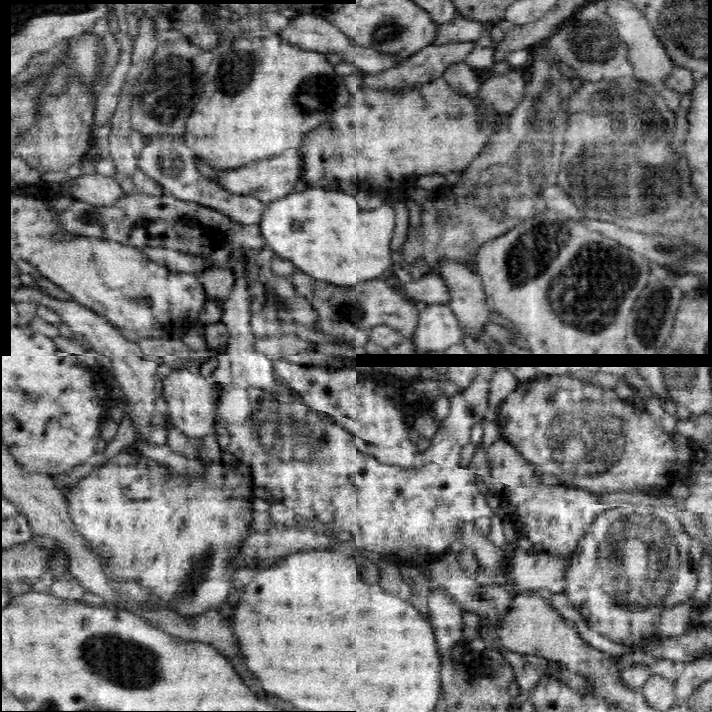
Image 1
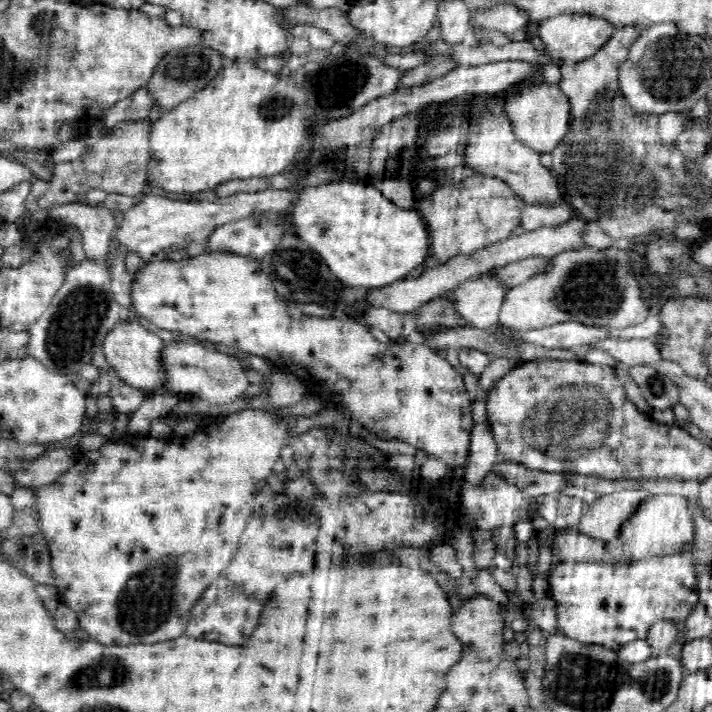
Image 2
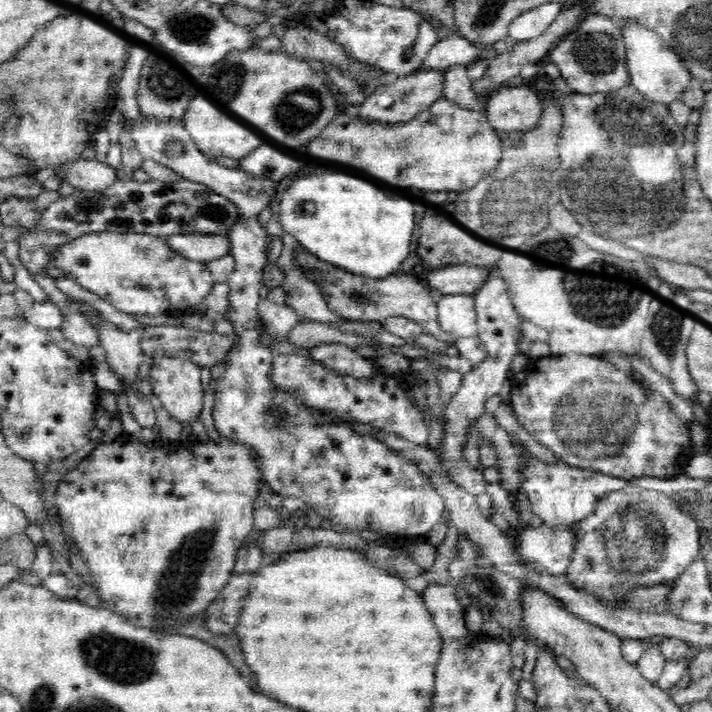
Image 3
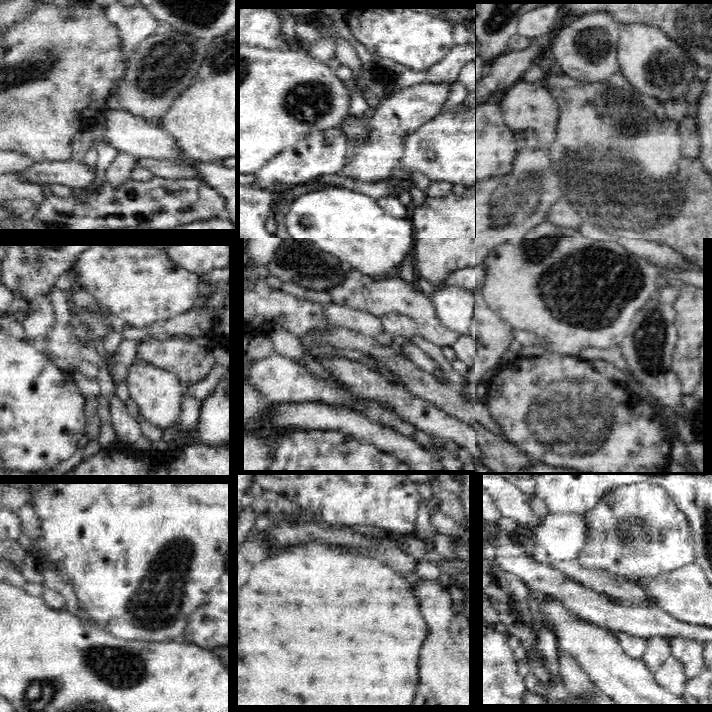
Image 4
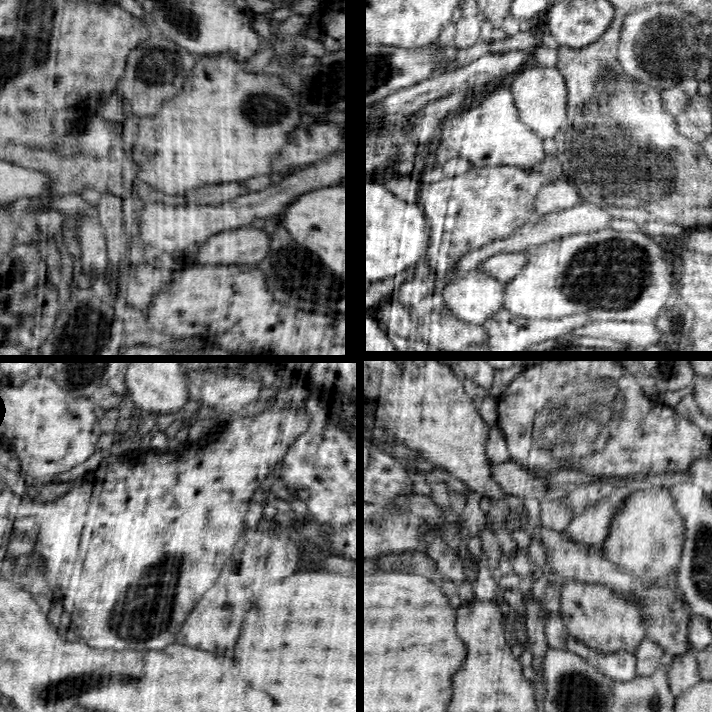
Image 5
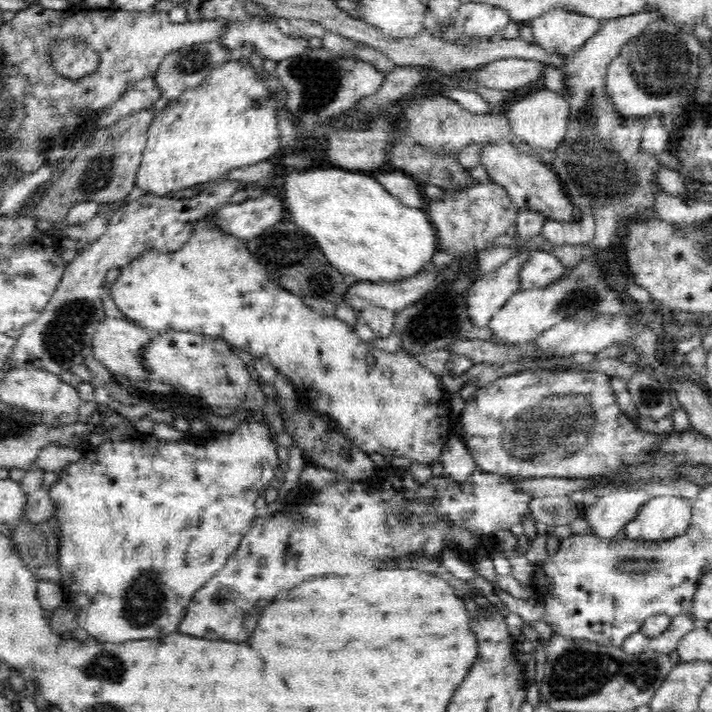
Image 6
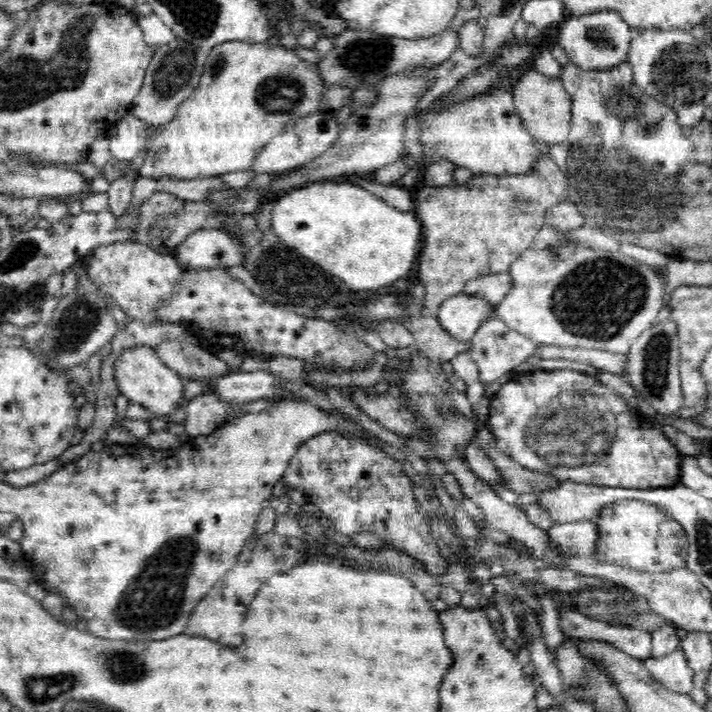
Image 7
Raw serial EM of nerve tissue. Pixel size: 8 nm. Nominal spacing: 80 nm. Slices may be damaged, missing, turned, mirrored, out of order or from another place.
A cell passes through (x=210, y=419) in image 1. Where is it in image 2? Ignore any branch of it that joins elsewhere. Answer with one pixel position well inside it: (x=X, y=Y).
(x=135, y=354)

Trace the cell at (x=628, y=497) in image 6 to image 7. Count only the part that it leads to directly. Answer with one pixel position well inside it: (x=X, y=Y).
(x=576, y=539)

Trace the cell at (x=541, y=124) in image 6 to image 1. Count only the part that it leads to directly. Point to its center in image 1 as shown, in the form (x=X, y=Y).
(x=500, y=94)

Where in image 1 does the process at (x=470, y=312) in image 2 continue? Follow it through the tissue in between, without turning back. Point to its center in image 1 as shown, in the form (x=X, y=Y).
(x=437, y=330)

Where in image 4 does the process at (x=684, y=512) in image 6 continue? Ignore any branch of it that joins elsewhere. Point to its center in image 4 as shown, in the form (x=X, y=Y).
(x=637, y=532)

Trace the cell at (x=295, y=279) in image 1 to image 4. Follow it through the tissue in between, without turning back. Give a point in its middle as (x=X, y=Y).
(x=358, y=291)

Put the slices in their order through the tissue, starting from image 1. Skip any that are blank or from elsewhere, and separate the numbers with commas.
1, 3, 4, 7, 5, 2, 6

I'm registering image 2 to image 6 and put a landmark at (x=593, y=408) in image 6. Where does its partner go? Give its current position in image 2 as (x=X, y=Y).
(x=601, y=400)

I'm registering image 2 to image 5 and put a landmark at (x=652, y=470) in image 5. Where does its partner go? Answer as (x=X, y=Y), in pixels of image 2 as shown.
(x=653, y=481)

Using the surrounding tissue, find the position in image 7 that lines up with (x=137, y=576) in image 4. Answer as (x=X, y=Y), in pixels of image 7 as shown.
(x=139, y=574)

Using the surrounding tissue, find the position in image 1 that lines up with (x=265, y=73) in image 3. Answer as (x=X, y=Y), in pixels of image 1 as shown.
(x=274, y=62)

